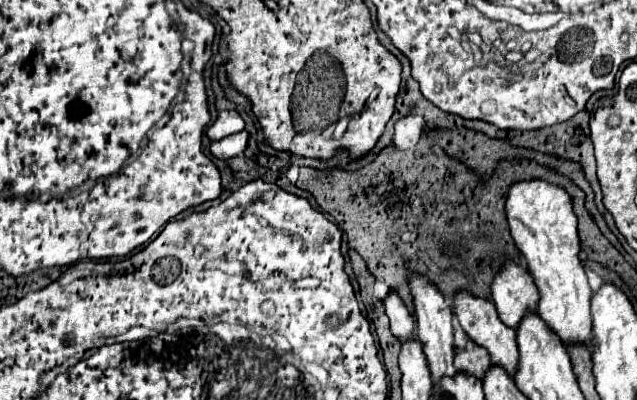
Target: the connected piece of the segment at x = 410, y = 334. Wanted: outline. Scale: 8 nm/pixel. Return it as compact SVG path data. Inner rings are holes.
M396 292L388 294L388 298L384 300L384 308L386 308L386 316L390 318L390 330L392 330L392 334L400 342L416 340L416 322L408 314L408 308L404 306L404 302L400 300L400 296Z

